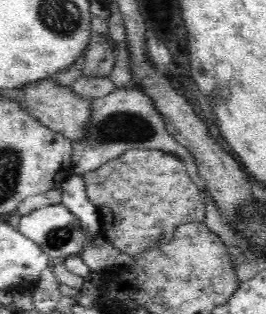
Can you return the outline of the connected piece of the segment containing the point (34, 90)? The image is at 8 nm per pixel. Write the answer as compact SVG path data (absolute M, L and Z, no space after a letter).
M44 78L39 82L32 82L26 87L22 87L25 95L23 100L18 101L22 109L29 112L44 126L50 130L60 132L71 142L78 142L80 139L86 139L87 125L91 115L91 102L74 94L72 87L66 88L57 85L51 78Z

